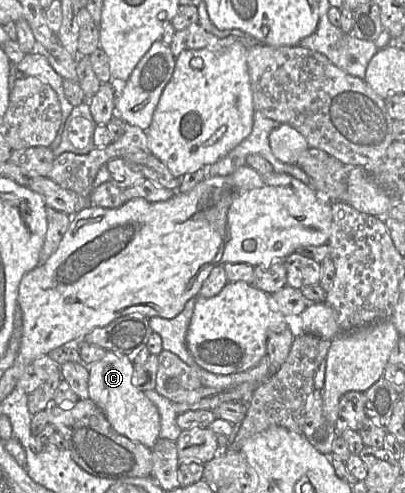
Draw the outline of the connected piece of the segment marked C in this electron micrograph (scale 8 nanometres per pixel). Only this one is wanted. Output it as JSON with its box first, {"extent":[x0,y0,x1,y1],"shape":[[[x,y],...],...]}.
{"extent":[89,351,161,449],"shape":[[[107,351],[89,370],[89,398],[100,408],[113,429],[152,449],[159,439],[161,419],[157,407],[134,384],[134,363],[125,355]]]}

